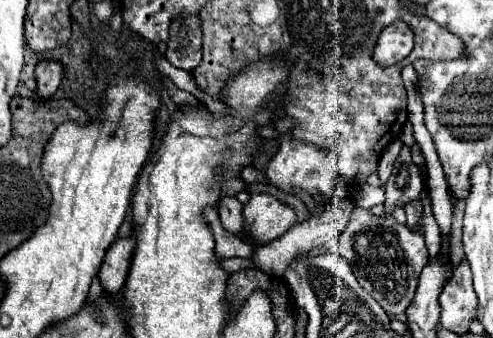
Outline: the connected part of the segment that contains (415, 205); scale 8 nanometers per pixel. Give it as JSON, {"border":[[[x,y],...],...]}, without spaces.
{"border":[[[416,199],[416,201],[410,201],[410,203],[404,205],[404,211],[406,211],[406,219],[408,219],[406,223],[408,223],[408,227],[420,231],[418,219],[420,219],[420,215],[422,215],[422,203],[420,203],[418,199]]]}

